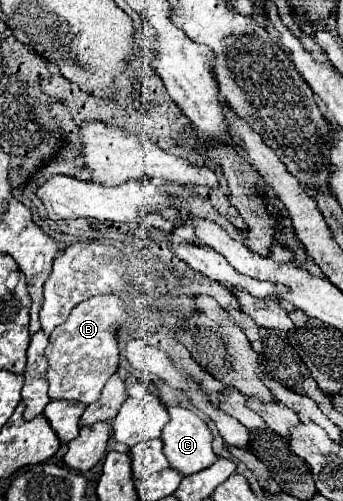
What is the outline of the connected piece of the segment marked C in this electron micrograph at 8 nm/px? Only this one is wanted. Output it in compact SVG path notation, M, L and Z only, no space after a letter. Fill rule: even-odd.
M167 408L169 410L169 416L171 420L165 424L163 428L163 434L161 434L161 440L165 444L165 456L169 460L169 466L175 468L177 472L181 472L183 476L189 476L189 474L195 474L207 466L211 466L217 456L211 448L211 442L213 442L213 434L209 430L209 426L191 410L187 408Z

